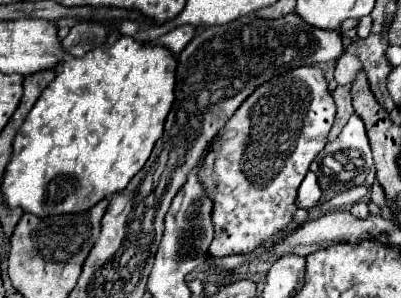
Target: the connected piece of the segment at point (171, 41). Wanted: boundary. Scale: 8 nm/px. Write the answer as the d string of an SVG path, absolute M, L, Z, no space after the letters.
M181 25L181 27L175 27L173 31L161 35L159 39L151 41L149 45L165 45L165 47L177 57L177 51L183 51L185 45L189 43L189 39L193 39L195 33L197 33L195 27L191 27L191 25Z

